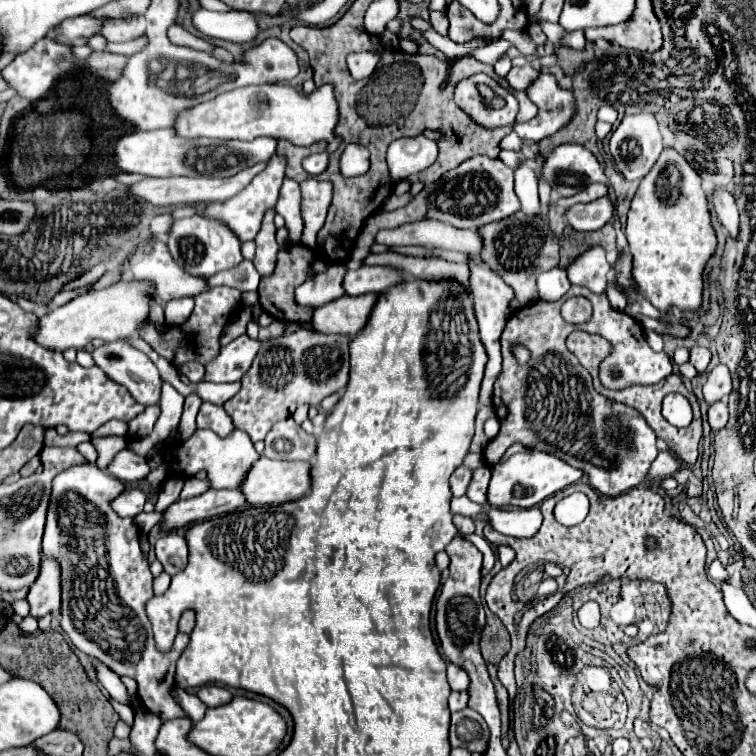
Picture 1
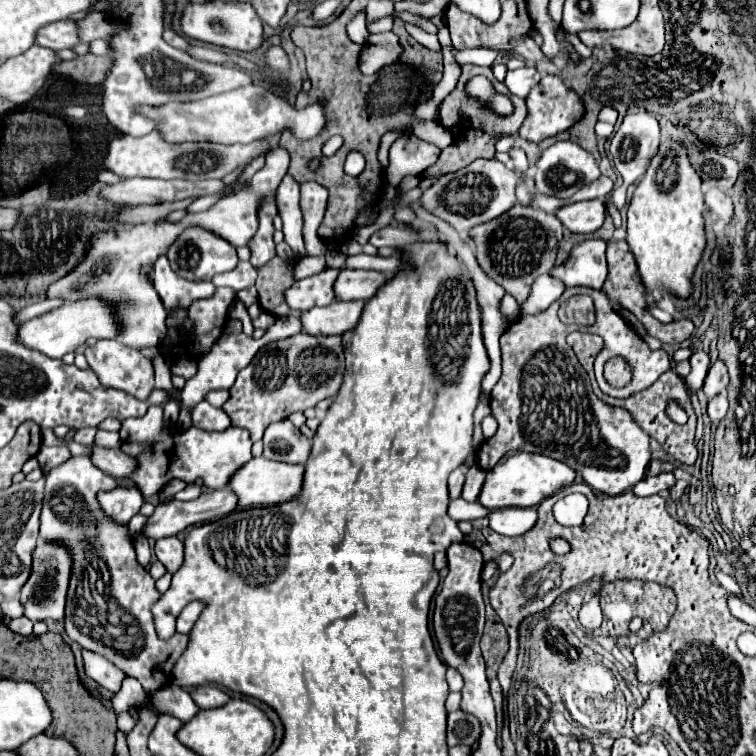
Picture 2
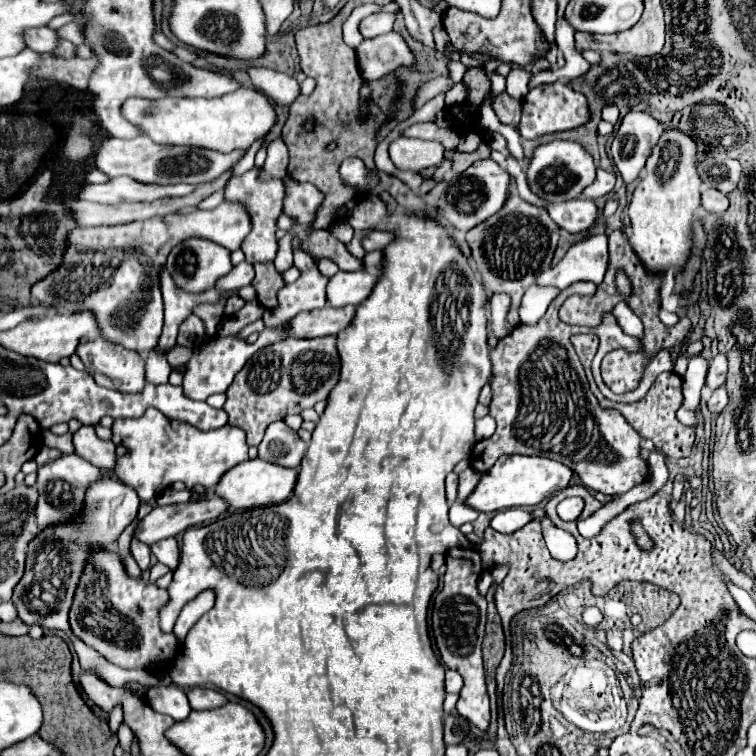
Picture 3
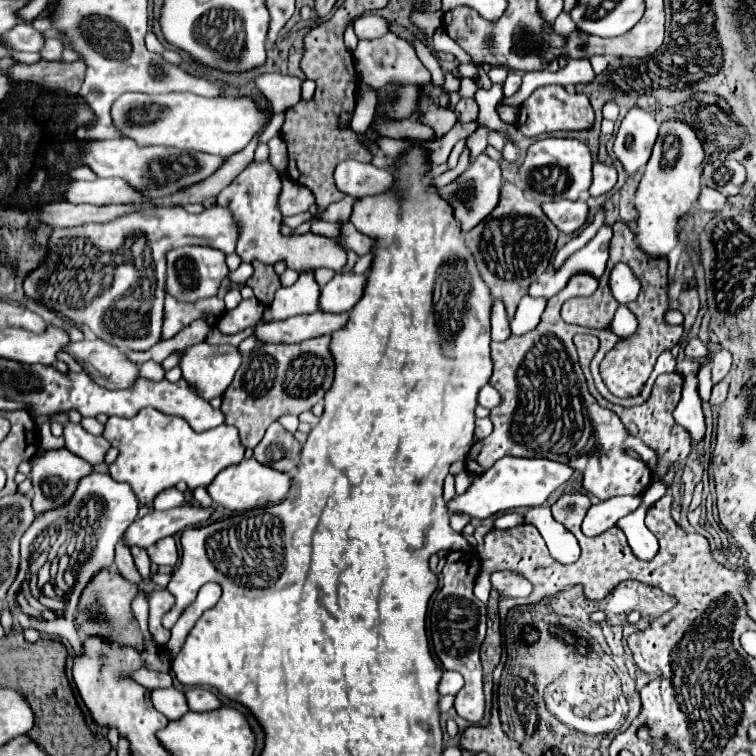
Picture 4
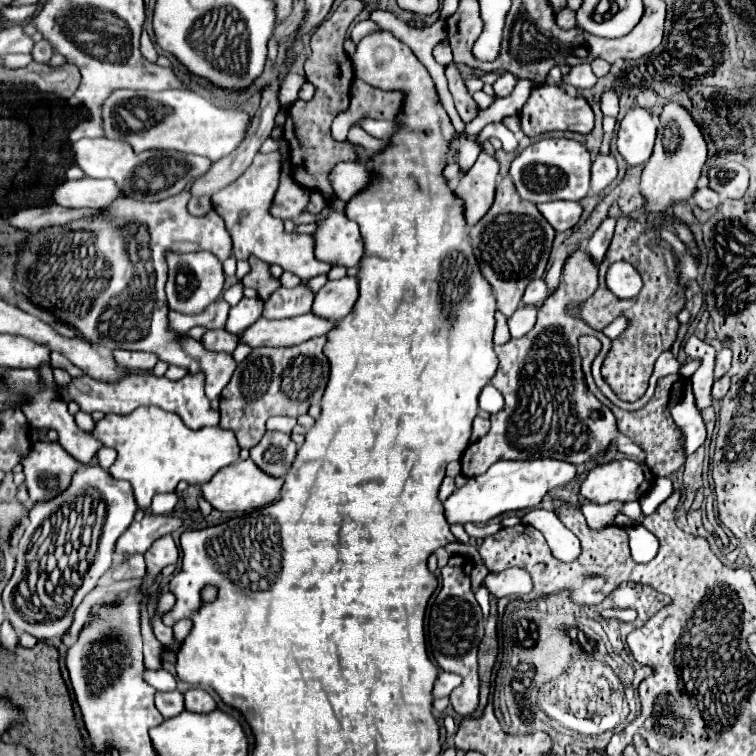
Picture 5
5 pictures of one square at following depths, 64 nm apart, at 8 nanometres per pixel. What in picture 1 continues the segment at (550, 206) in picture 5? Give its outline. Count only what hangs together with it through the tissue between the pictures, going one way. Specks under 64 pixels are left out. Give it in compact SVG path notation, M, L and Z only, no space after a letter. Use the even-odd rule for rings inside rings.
M608 196L598 198L588 204L576 204L564 212L566 222L578 232L600 230L606 222L612 220L612 202Z

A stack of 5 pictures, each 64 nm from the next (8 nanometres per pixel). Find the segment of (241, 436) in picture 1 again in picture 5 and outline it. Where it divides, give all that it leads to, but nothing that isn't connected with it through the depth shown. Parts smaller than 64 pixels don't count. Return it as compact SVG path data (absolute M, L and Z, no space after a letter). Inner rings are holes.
M140 406L126 416L106 414L100 422L96 422L92 434L104 446L110 446L118 452L110 474L116 480L128 480L132 484L140 510L150 508L154 494L174 492L180 480L186 480L188 484L208 482L220 468L236 462L240 452L230 430L222 430L218 426L192 430L184 426L176 414L164 412L156 406Z

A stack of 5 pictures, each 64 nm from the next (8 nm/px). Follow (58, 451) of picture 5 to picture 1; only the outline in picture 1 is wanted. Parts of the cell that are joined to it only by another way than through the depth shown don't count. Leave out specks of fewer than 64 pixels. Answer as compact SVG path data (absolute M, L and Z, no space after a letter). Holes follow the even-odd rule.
M84 462L74 464L72 468L62 470L52 480L52 496L50 506L46 514L46 528L42 538L42 550L56 558L62 566L62 630L68 634L70 642L82 650L84 654L104 662L108 668L118 672L120 676L130 676L138 682L138 696L152 714L158 714L162 720L184 716L180 712L180 706L168 696L168 692L174 688L174 666L180 658L182 650L188 646L190 636L178 632L172 648L168 652L158 650L154 636L152 636L152 624L146 614L146 602L154 596L152 592L152 580L148 568L148 558L142 554L138 546L138 528L132 524L132 518L120 518L116 512L112 512L108 500L112 496L118 496L118 492L124 490L124 482L116 480L114 476L108 476L104 470L100 470L96 464ZM106 564L110 578L114 582L112 590L106 590Z

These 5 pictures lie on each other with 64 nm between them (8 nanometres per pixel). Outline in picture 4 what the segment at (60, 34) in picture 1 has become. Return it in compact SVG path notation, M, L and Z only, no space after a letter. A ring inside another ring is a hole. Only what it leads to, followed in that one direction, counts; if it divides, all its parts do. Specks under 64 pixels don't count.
M16 24L8 34L4 34L2 42L16 52L38 52L44 44L44 38L40 32L32 30L30 24Z

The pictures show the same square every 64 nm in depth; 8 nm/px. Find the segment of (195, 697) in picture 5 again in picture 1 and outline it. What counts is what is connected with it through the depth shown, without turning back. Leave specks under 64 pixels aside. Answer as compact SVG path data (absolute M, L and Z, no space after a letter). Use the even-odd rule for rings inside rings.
M202 686L196 696L208 706L208 708L214 708L214 706L222 706L226 702L232 700L232 694L226 690L226 688L220 688L220 686Z

